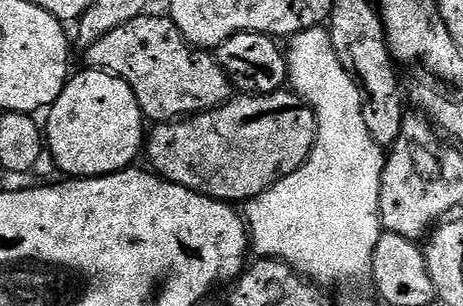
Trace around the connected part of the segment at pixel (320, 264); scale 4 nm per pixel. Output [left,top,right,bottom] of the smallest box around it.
[244,26,384,288]

